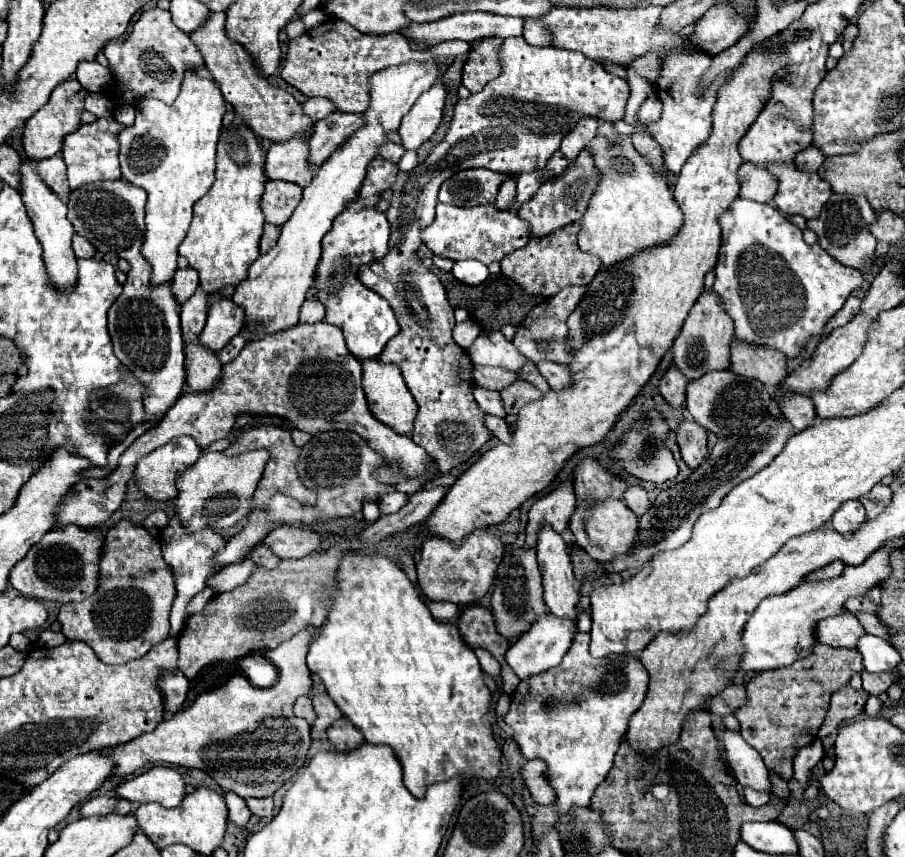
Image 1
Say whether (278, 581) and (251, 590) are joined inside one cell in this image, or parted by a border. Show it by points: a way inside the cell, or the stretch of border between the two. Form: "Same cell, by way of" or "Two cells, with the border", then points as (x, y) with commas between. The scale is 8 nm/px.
Same cell, by way of (266, 588)

